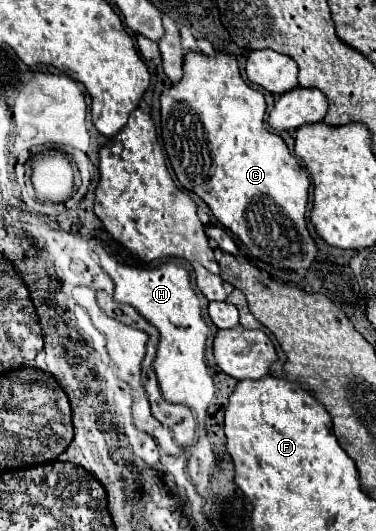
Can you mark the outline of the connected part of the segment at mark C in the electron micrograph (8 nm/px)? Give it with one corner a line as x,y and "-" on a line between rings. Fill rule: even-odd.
187,51
183,57
181,81
161,93
161,137
179,183
197,193
219,223
251,249
253,257
279,269
303,271
309,269
317,255
315,241
305,225
309,177
301,163
291,155
285,141
267,131
265,109
263,93
243,81
235,55
223,51
217,51
215,55

